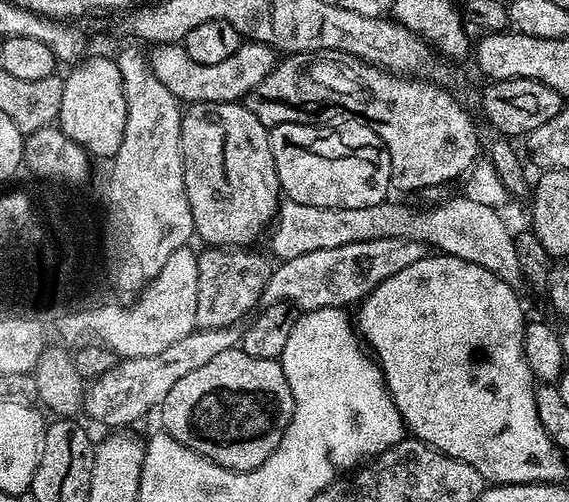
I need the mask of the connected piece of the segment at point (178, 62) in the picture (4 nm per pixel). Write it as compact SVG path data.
M246 40L231 55L231 59L223 59L223 63L195 63L191 55L187 55L184 44L157 45L154 53L148 54L151 71L159 82L163 83L181 103L237 103L249 96L249 92L271 71L278 63L278 54L270 47L258 41Z

